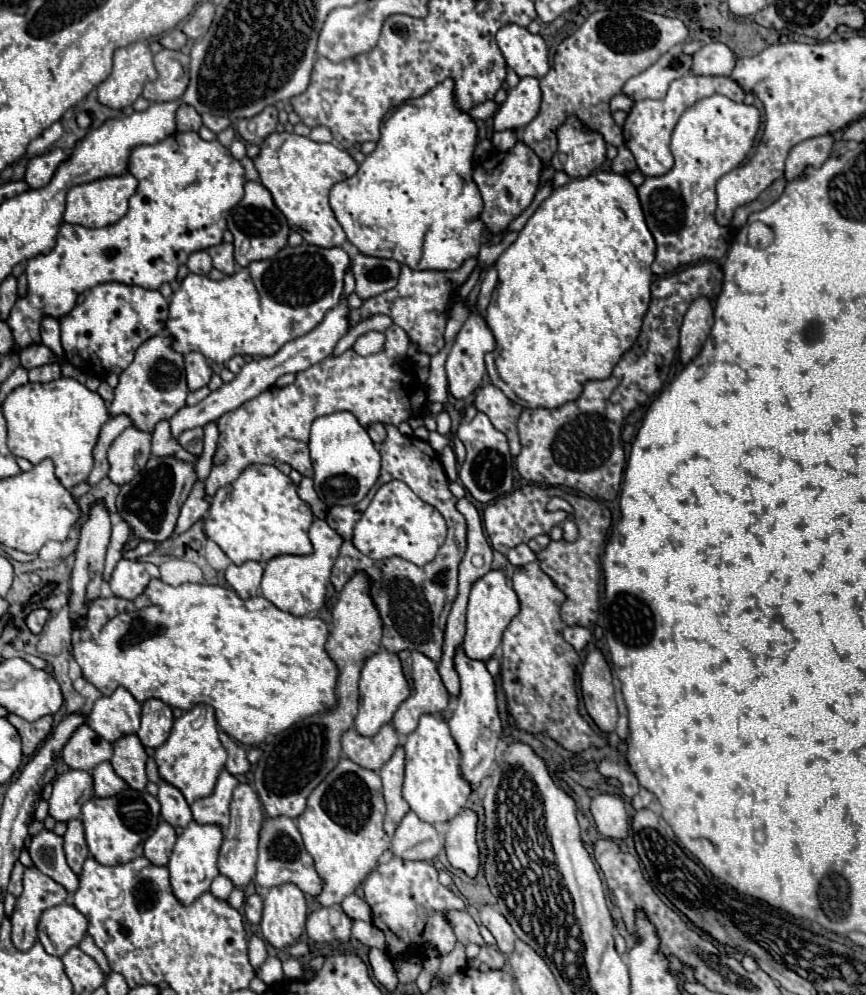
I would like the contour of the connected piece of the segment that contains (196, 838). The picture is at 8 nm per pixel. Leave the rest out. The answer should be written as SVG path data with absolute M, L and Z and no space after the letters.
M190 821L184 831L180 833L170 861L168 861L168 871L170 871L170 883L172 883L172 891L174 895L184 903L192 903L194 899L198 899L202 893L210 891L210 883L214 881L214 877L218 877L218 849L222 845L224 837L222 837L222 829L218 825L202 825L196 821Z

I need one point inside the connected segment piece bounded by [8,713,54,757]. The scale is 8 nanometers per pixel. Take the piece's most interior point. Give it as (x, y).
(33, 734)

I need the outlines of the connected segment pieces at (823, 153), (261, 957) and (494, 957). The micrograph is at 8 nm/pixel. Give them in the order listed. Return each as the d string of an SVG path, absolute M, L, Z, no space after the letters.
M820 135L820 137L812 137L798 143L786 159L786 179L792 181L800 177L808 165L812 167L822 165L830 157L832 145L834 145L832 135Z
M252 937L248 943L248 957L250 957L250 965L254 967L254 971L258 973L260 965L268 959L268 951L266 951L266 943L260 937Z
M488 945L480 949L478 959L480 959L480 961L484 961L490 969L504 969L504 965L506 965L504 953L502 953L502 951L498 951L498 949L494 949L494 947L488 947Z

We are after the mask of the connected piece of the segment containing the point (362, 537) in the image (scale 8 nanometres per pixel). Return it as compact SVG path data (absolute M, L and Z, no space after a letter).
M390 481L376 491L370 507L356 523L356 533L352 541L358 551L368 557L374 555L374 559L396 555L412 561L414 565L426 565L434 559L436 551L446 541L446 523L444 517L432 505L424 503L406 483Z

